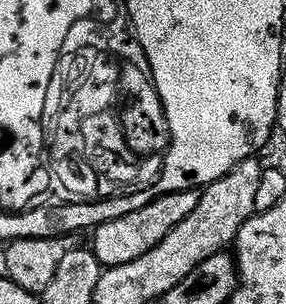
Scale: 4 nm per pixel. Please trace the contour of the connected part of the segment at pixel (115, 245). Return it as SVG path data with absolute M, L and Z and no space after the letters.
M200 189L161 194L155 200L151 200L151 204L147 204L135 212L127 212L127 216L119 216L115 220L104 222L102 226L96 227L92 231L91 249L93 254L105 268L119 264L131 264L131 260L139 260L139 256L151 252L151 248L158 246L167 236L167 232L179 228L179 224L183 224L183 220L187 220L187 216L191 216L191 212L195 212L201 196Z

